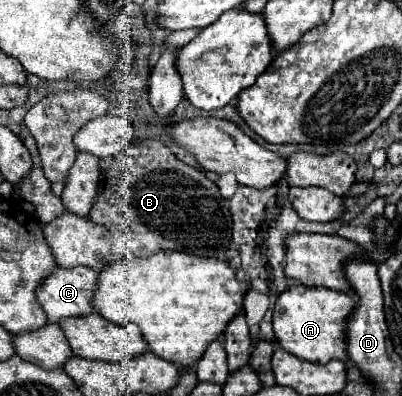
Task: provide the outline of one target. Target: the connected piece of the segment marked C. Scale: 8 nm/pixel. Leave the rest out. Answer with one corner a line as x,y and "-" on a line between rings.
86,266
60,268
46,276
36,288
36,298
44,308
50,322
58,322
70,316
86,316
92,314
94,308
90,304
96,272

